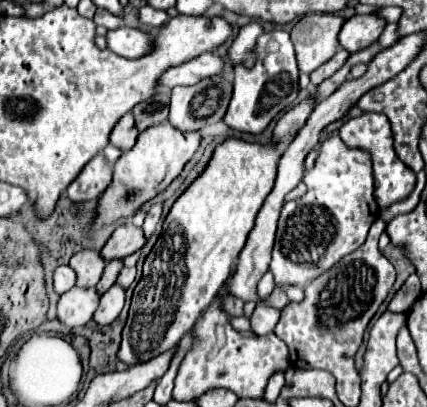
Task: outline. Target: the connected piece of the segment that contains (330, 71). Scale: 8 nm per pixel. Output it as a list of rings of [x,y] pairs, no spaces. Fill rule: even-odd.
[[[339,50],[329,62],[325,62],[325,64],[321,64],[317,70],[313,70],[313,74],[311,74],[311,84],[313,84],[313,86],[319,86],[325,78],[333,76],[333,74],[343,66],[343,62],[345,62],[347,56],[349,56],[347,50]]]

